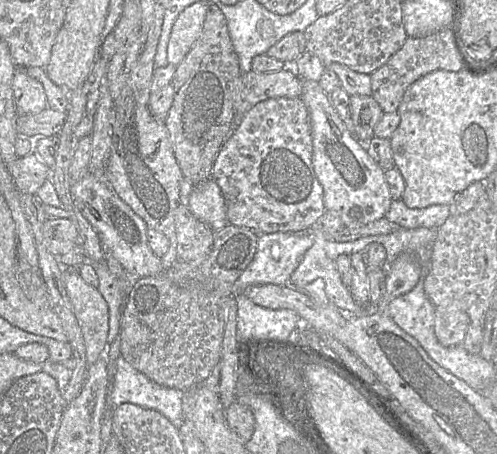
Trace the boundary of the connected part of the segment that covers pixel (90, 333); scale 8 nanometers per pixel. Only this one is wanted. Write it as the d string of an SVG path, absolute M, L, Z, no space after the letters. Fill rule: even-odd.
M63 268L62 279L81 328L88 370L108 346L108 305L98 289L80 277L77 268Z

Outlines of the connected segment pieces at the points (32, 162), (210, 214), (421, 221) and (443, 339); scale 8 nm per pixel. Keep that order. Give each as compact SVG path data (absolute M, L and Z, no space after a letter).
M34 153L18 157L8 165L16 188L21 193L35 195L44 182L51 177L51 169Z
M212 178L193 187L188 208L197 219L214 231L228 224L223 195Z
M392 200L385 218L405 229L439 228L450 216L448 204L436 204L426 208L408 208L400 200Z
M461 302L435 307L434 332L442 346L462 345L469 324L469 316Z

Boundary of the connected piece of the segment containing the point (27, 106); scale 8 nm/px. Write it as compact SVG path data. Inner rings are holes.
M18 67L13 76L13 92L17 115L38 114L48 107L43 85Z

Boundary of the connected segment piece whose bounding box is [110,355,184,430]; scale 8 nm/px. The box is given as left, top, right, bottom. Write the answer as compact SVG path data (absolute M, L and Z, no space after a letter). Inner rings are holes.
M122 355L115 363L110 363L110 403L114 407L123 403L132 403L146 409L156 410L179 430L184 420L183 393L177 389L163 387L151 381L126 362Z

